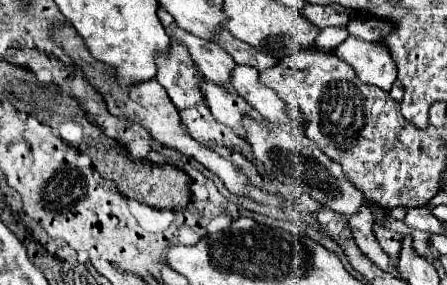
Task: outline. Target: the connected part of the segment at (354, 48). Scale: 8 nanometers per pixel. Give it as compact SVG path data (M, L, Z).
M348 36L336 48L336 56L344 60L348 66L352 66L352 70L362 82L374 84L390 92L392 82L396 80L396 64L388 56L386 48L374 42L366 42L366 40Z

